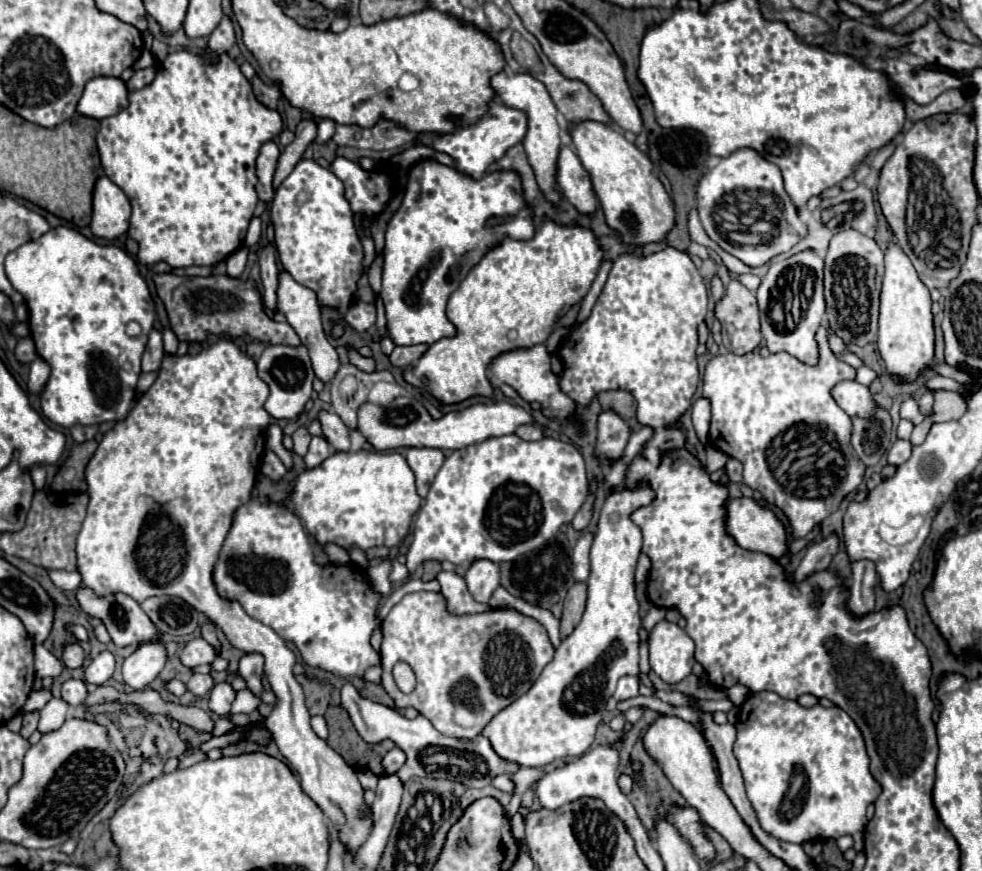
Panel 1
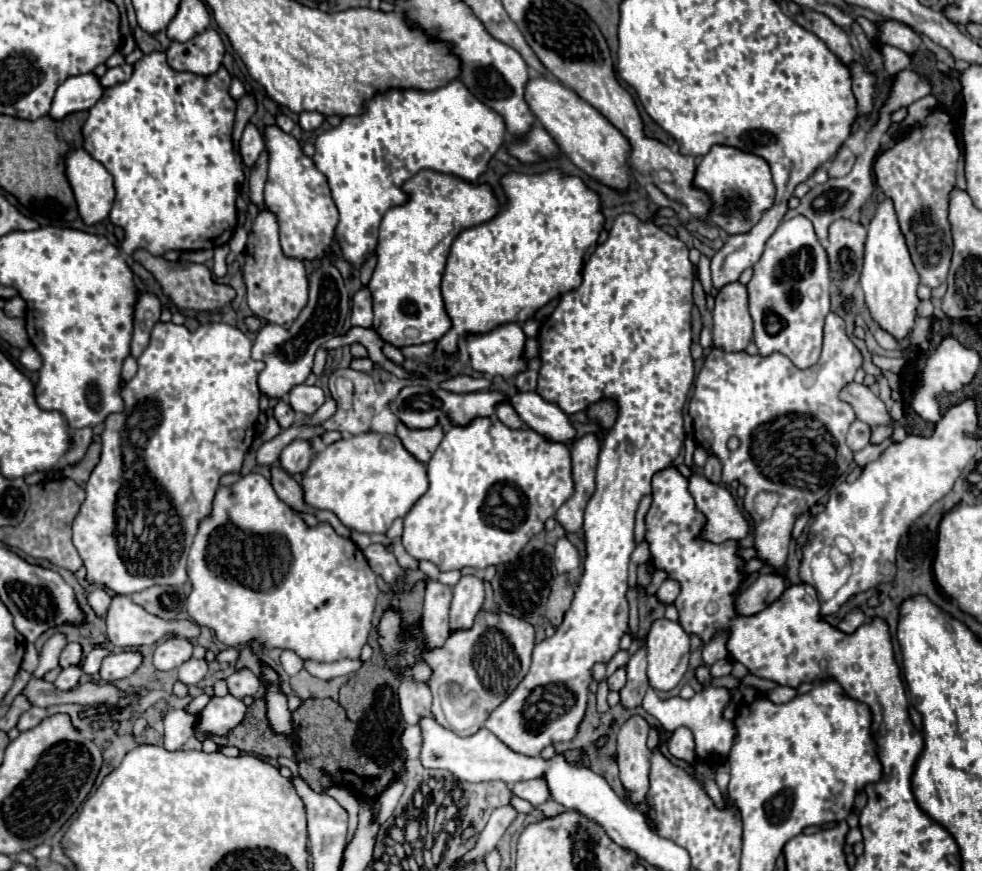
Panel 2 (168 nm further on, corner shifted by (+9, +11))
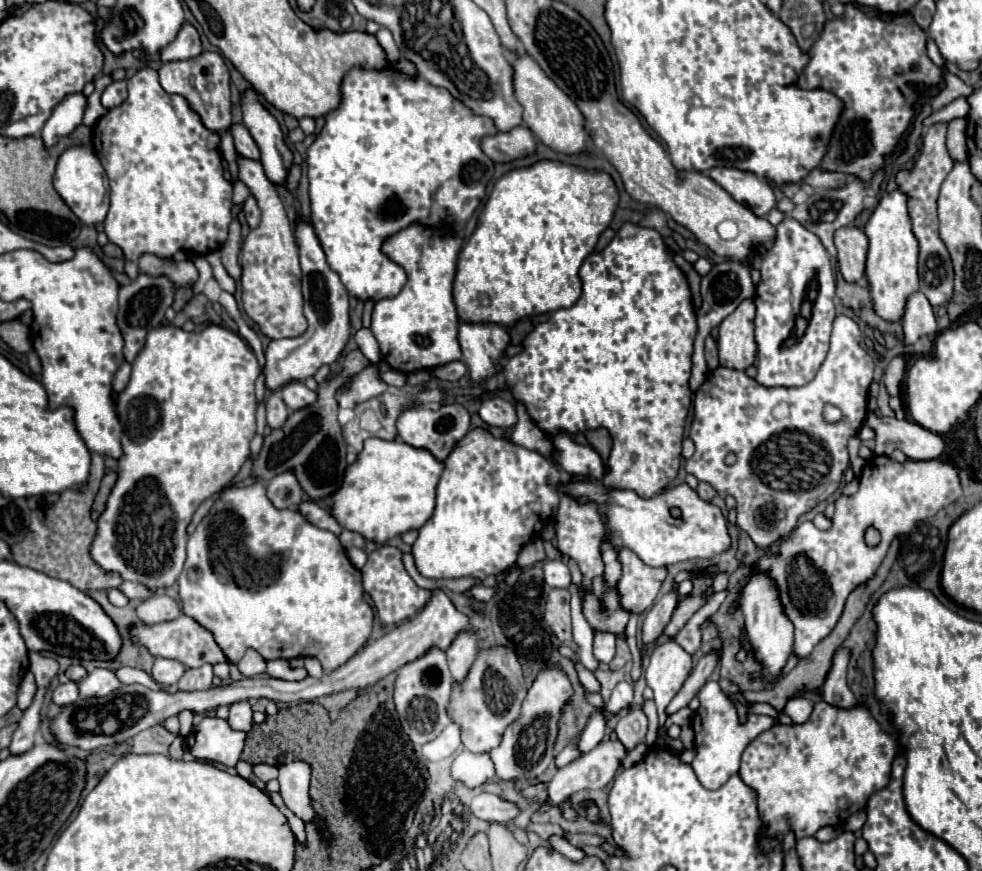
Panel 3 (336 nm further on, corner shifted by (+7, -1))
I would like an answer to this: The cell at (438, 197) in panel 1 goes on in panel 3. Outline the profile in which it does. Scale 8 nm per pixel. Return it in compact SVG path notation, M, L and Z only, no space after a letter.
M410 224L384 240L382 252L408 274L404 288L392 298L378 300L372 312L372 334L380 344L382 360L394 370L408 374L414 370L430 370L452 360L462 360L458 342L460 320L452 300L452 282L460 246L462 238L454 232L442 234L438 228L424 224Z

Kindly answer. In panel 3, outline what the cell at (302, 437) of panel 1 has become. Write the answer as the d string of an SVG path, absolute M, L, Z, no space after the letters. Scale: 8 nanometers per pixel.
M270 394L266 398L266 418L268 418L268 426L270 428L280 428L280 424L284 424L284 420L288 420L290 410L286 408L284 400L280 394Z

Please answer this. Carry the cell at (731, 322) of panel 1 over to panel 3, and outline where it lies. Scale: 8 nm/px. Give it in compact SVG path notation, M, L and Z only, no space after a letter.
M748 298L718 326L720 366L746 370L750 364L754 364L756 356L754 312L756 312L754 302L750 302Z

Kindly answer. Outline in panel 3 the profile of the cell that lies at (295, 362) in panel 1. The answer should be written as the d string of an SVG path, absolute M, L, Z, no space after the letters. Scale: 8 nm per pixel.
M300 222L296 226L296 238L298 238L298 250L300 250L300 266L302 266L302 294L304 294L304 306L306 306L306 318L308 328L304 334L296 338L282 338L272 340L264 352L266 364L264 364L264 384L268 390L280 390L288 380L304 382L306 378L312 378L322 364L332 364L340 352L344 350L348 338L350 338L350 302L348 292L344 284L340 282L340 276L328 268L324 250L320 248L320 242L316 240L316 234L310 224Z

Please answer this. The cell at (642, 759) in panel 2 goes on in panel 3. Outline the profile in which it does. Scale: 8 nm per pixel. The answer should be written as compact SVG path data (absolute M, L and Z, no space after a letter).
M628 710L616 726L616 736L628 750L642 744L646 740L646 732L648 732L648 718L642 710Z

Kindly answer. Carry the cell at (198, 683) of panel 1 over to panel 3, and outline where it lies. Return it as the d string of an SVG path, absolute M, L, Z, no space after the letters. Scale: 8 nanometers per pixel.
M204 664L200 668L190 668L178 680L178 690L210 690L212 688L212 664Z

